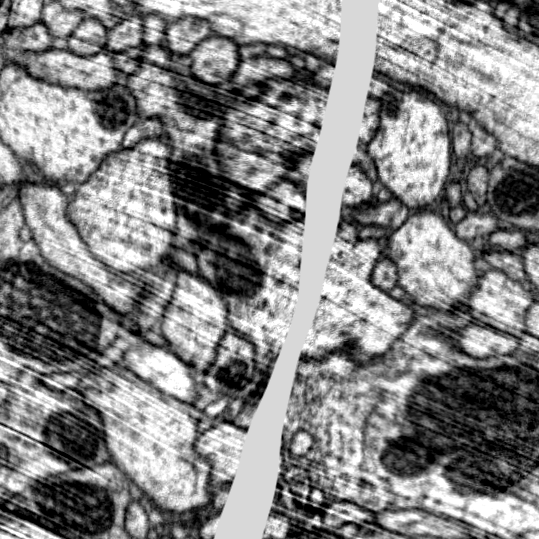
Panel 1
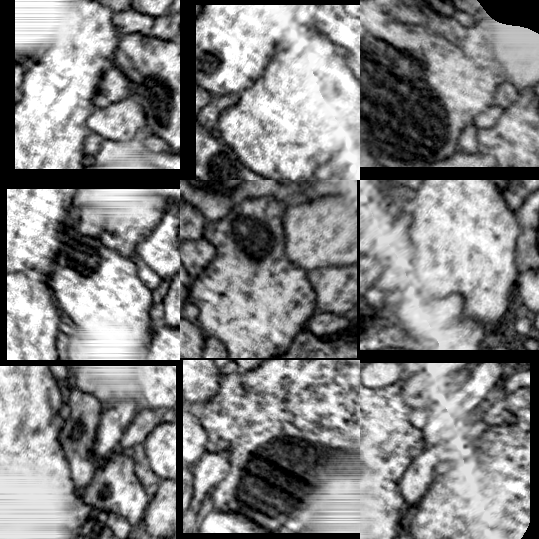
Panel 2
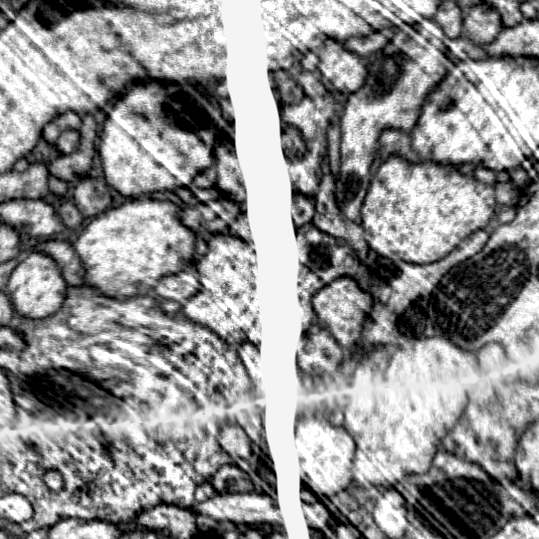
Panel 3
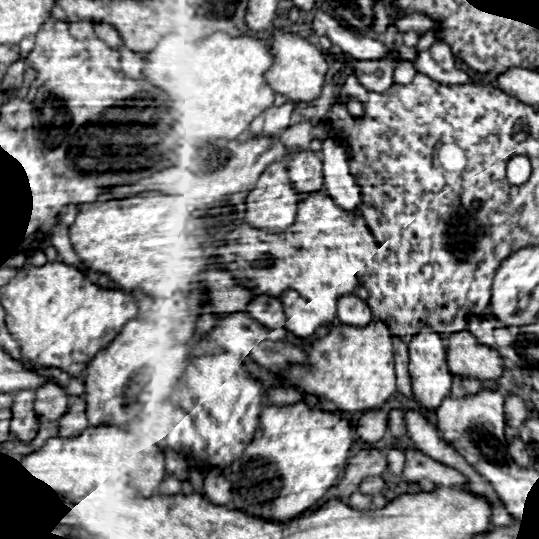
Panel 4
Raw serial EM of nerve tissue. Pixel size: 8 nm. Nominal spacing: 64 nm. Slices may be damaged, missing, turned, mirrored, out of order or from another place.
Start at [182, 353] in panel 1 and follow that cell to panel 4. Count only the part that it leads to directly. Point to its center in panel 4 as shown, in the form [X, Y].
[273, 204]

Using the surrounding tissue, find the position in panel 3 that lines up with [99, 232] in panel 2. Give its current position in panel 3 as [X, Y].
[223, 113]

